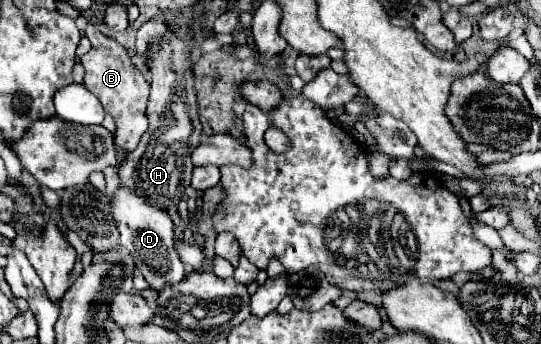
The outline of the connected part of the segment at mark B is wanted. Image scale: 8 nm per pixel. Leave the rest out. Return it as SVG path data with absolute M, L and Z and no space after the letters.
M95 26L85 28L85 36L91 40L91 50L81 56L81 64L85 68L83 84L101 100L105 112L109 112L117 124L115 142L127 152L135 150L143 132L149 128L147 122L147 100L149 100L149 80L141 74L129 58L129 52L113 38L101 34Z

